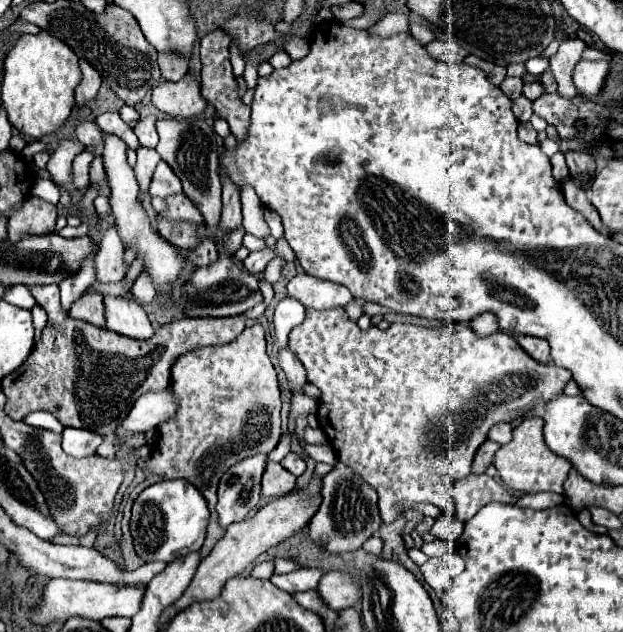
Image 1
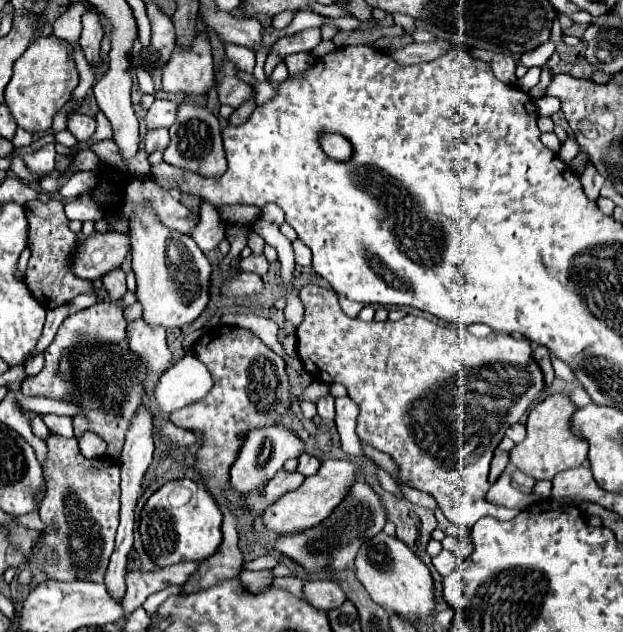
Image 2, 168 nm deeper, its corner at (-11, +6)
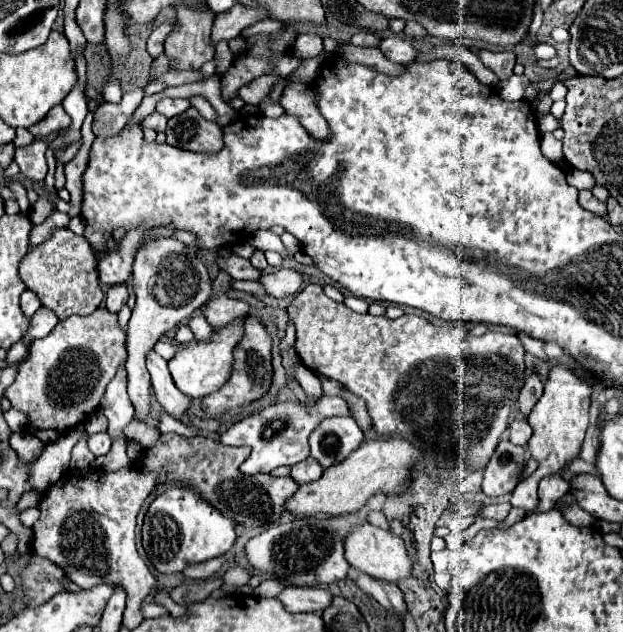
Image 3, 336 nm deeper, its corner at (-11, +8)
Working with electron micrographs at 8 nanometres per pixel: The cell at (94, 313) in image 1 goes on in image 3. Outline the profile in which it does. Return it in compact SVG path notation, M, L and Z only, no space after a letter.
M99 307L87 317L71 315L59 321L47 337L31 343L29 357L19 363L19 373L7 387L5 397L13 409L27 415L27 433L49 445L99 409L105 387L119 365L125 363L125 357L125 331L119 327L115 313Z

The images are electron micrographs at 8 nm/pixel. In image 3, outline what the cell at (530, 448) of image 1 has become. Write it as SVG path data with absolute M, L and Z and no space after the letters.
M557 363L549 369L549 377L547 377L547 383L545 383L545 393L541 395L541 399L537 401L537 405L531 409L527 421L529 425L533 427L533 437L531 437L531 443L529 443L529 451L535 459L539 459L539 469L549 469L549 473L545 475L551 475L555 471L559 471L561 465L567 465L579 451L581 451L581 445L583 445L583 437L585 437L585 431L589 427L589 405L591 405L591 383L581 379L579 375L575 375L571 369L567 369L563 363Z

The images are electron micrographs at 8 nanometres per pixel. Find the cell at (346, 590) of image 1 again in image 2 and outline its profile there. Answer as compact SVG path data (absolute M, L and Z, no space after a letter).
M307 581L305 583L305 601L321 611L331 611L347 601L343 589L335 581Z

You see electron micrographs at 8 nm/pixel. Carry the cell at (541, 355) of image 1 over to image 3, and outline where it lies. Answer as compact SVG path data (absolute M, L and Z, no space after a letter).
M531 373L529 379L525 381L525 387L519 393L519 409L525 417L529 415L529 411L533 409L533 405L539 401L541 395L543 395L543 383L535 373Z

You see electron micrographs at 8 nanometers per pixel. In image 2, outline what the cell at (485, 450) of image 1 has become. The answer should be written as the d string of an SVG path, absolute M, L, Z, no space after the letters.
M503 437L501 443L497 445L497 449L495 449L495 453L493 453L493 461L491 461L491 473L489 473L489 481L491 481L491 483L495 483L497 477L503 473L507 461L509 461L509 449L511 449L513 445L515 445L515 443L513 443L511 439L507 439L507 437Z

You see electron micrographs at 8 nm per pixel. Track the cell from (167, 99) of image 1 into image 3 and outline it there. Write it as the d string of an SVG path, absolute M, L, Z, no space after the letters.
M183 3L173 7L177 11L177 23L165 41L165 53L173 59L175 69L199 69L215 55L215 47L209 41L215 13L205 5L203 9Z

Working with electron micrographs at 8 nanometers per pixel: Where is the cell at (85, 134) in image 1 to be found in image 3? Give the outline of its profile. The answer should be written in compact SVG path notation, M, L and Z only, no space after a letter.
M57 105L55 109L51 109L51 113L47 113L47 117L43 121L39 121L39 125L33 125L27 131L33 133L37 139L43 139L43 137L47 137L51 133L67 129L69 125L71 125L71 117L63 111L61 105Z

